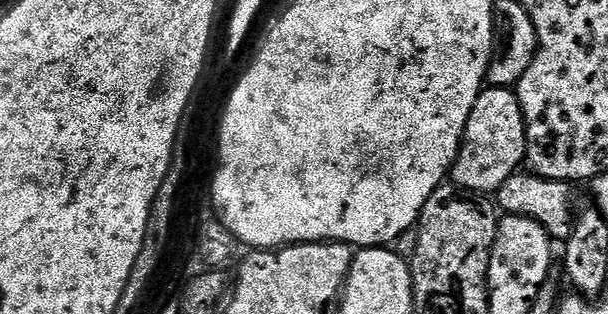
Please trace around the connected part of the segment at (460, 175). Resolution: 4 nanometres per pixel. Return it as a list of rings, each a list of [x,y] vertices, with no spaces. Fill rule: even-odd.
[[[484,88],[469,115],[469,123],[463,132],[463,145],[450,176],[454,184],[470,193],[494,194],[509,179],[520,172],[527,156],[527,124],[519,106],[519,94],[511,89]]]

